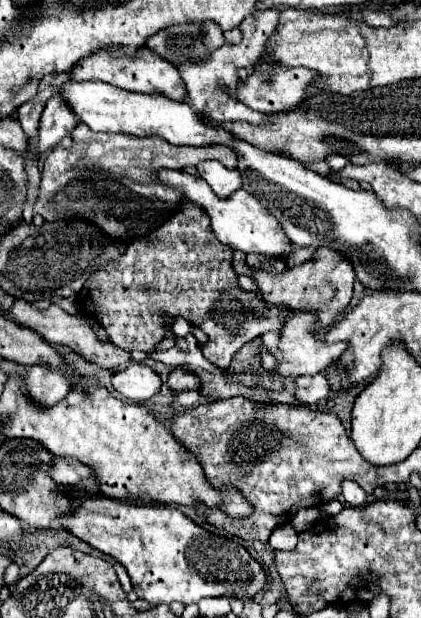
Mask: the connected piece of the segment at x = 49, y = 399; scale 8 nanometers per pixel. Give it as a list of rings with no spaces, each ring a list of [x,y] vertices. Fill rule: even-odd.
[[[29,366],[25,378],[25,392],[41,404],[57,404],[71,390],[71,380],[65,370],[51,366]]]

